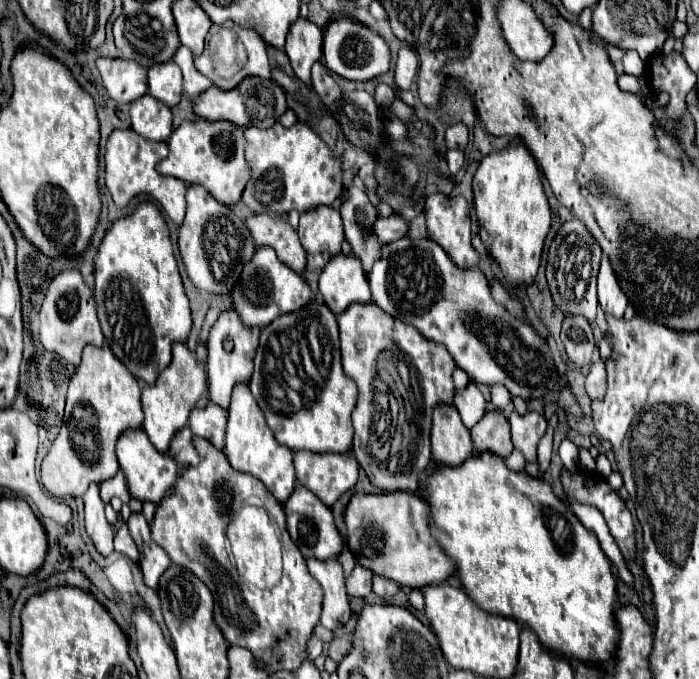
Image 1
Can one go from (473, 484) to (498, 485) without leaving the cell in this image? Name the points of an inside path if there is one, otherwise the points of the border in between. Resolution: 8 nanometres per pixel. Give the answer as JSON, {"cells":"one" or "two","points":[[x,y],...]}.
{"cells":"one","points":[[486,485]]}

